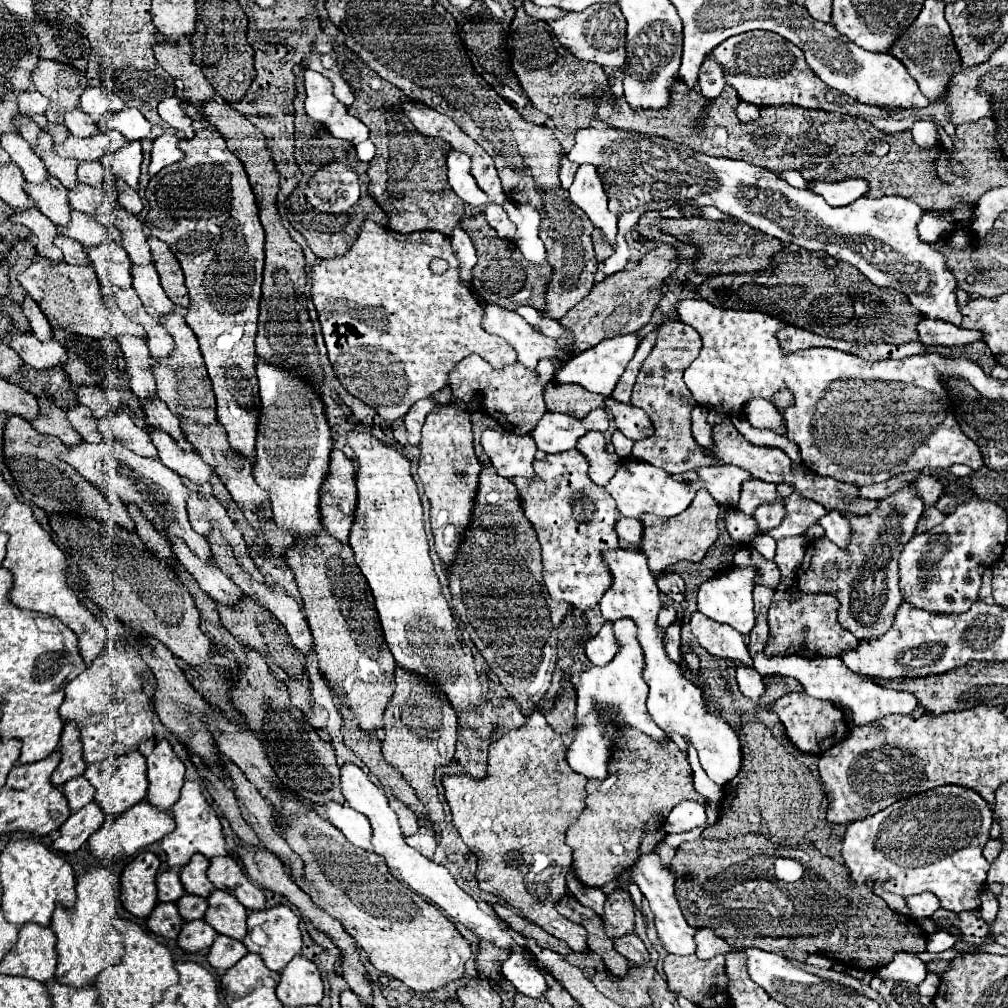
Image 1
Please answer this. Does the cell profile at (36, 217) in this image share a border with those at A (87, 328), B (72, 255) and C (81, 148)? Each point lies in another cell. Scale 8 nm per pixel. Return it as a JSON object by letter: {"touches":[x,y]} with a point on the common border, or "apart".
{"A":{"touches":[49,259]},"B":{"touches":[59,247]},"C":"apart"}

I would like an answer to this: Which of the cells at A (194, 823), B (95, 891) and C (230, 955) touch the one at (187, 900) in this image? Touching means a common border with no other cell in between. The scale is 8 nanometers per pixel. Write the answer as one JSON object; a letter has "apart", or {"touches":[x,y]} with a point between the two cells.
{"A":"apart","B":"apart","C":"apart"}

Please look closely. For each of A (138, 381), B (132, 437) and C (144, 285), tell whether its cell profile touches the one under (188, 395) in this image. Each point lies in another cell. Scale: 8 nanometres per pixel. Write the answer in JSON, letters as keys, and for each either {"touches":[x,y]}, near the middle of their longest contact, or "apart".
{"A":{"touches":[154,377]},"B":"apart","C":{"touches":[168,315]}}

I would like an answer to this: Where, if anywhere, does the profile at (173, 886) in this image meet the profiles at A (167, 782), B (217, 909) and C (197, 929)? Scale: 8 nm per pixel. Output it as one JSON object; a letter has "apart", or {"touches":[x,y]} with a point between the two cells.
{"A":"apart","B":"apart","C":"apart"}

